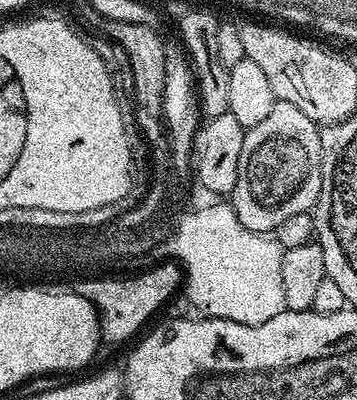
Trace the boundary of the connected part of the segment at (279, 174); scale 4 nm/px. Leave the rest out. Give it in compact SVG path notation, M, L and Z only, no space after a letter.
M284 100L269 110L269 115L257 126L246 129L241 146L241 162L237 166L237 182L229 193L231 209L243 226L254 232L274 233L281 222L293 218L293 214L311 212L321 194L321 138L320 129L297 106Z

